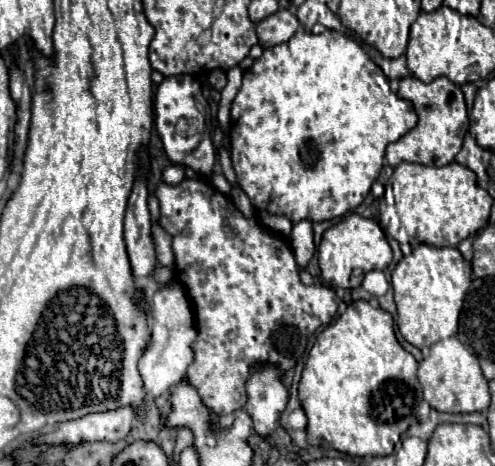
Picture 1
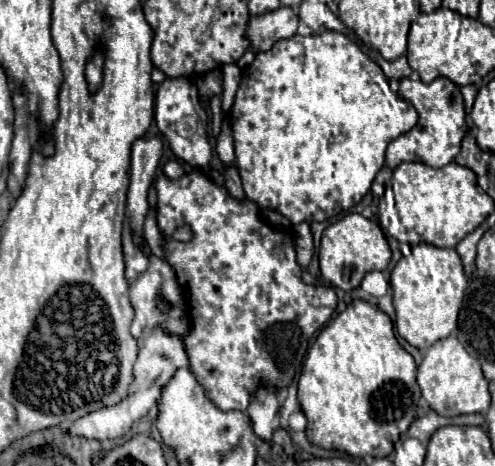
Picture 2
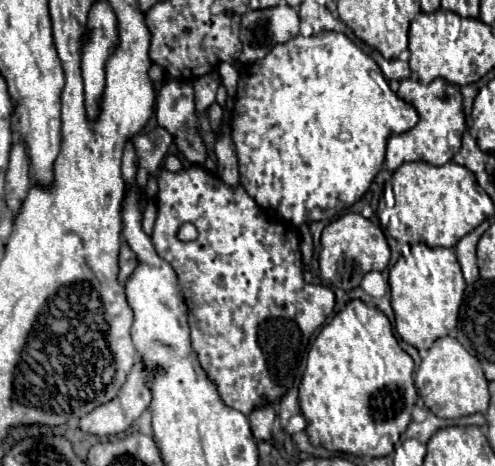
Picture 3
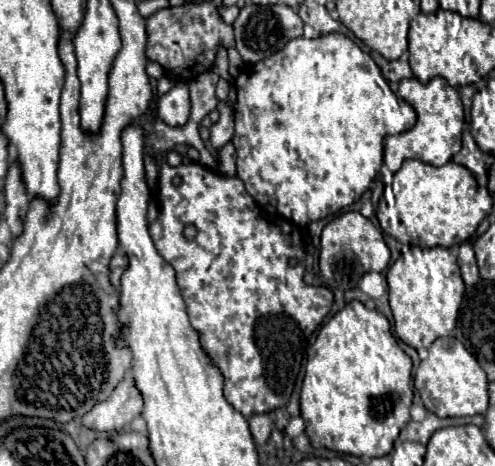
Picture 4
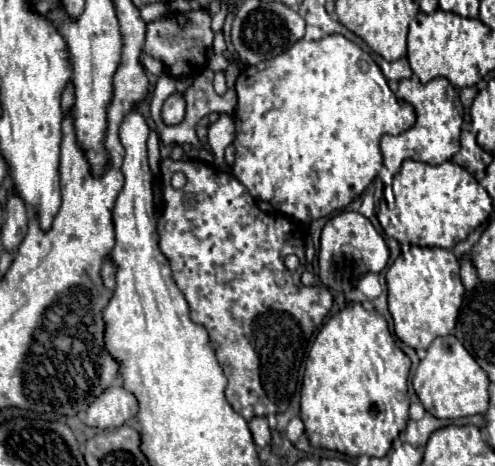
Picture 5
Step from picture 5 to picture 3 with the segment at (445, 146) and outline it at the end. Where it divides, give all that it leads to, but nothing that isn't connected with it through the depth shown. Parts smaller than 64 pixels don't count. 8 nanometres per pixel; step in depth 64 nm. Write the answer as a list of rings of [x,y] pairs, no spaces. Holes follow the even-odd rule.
[[[406,78],[400,82],[398,96],[402,100],[408,100],[408,104],[412,104],[418,110],[420,120],[412,130],[388,138],[388,146],[386,146],[388,170],[394,172],[400,164],[412,160],[424,160],[432,166],[442,166],[450,162],[452,156],[462,146],[462,132],[466,128],[460,88],[456,84],[446,82],[444,78],[436,78],[430,84],[420,84],[416,78]]]

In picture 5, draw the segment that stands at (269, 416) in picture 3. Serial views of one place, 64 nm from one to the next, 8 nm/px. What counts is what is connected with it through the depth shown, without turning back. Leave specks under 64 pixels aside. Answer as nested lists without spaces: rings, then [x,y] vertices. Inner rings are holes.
[[[254,418],[254,420],[250,420],[250,430],[252,430],[256,446],[264,448],[264,446],[270,444],[270,428],[268,428],[266,418]]]

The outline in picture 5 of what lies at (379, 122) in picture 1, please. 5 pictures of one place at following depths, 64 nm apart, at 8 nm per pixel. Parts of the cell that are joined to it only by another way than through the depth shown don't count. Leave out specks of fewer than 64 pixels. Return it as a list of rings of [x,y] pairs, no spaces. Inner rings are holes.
[[[330,34],[330,36],[324,36],[324,38],[314,40],[314,42],[298,40],[294,46],[290,46],[280,56],[276,56],[272,60],[264,60],[264,62],[256,64],[256,66],[242,68],[240,76],[236,80],[236,94],[238,94],[238,106],[236,106],[236,112],[234,112],[236,160],[234,160],[234,166],[232,166],[232,174],[248,188],[248,192],[252,192],[254,198],[272,204],[274,210],[278,210],[278,212],[282,212],[282,214],[298,220],[298,222],[304,222],[304,224],[310,224],[312,220],[318,220],[322,216],[330,216],[330,214],[346,208],[354,198],[358,198],[382,168],[380,138],[384,134],[400,134],[400,132],[408,130],[416,122],[414,108],[410,104],[406,104],[406,102],[400,102],[394,96],[394,92],[388,88],[386,78],[382,76],[382,70],[372,60],[372,56],[368,52],[364,52],[358,44],[350,42],[348,38],[344,38],[340,34]]]

